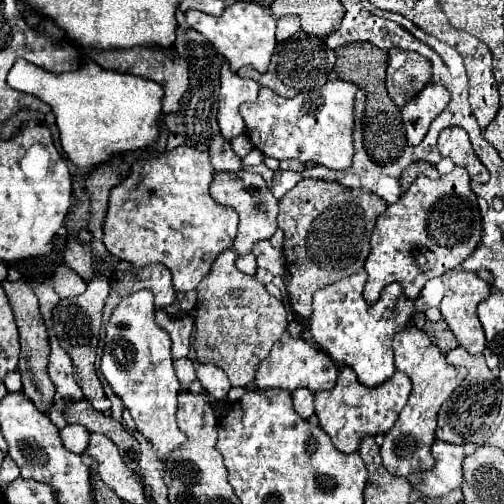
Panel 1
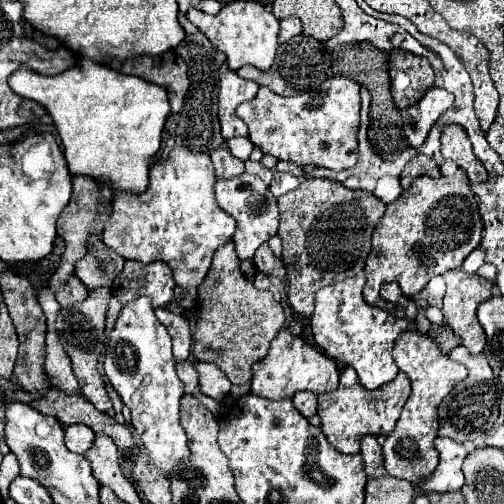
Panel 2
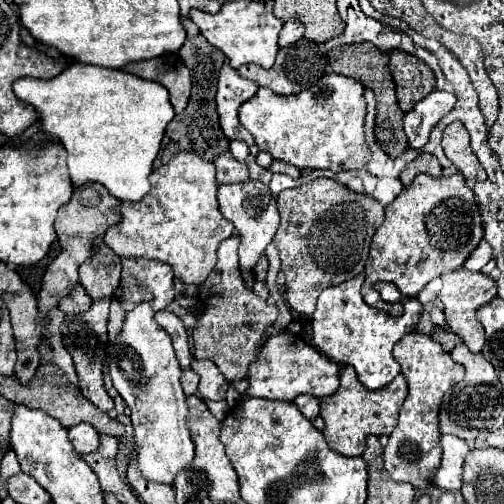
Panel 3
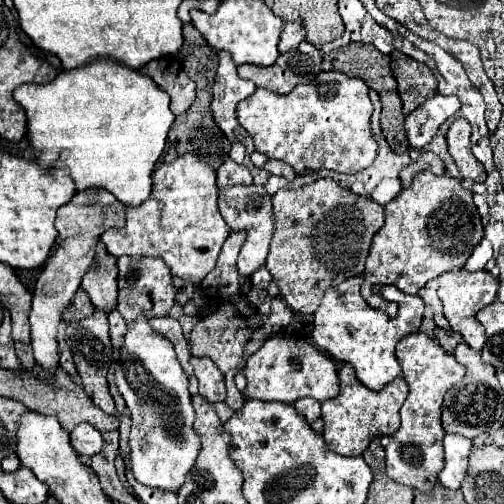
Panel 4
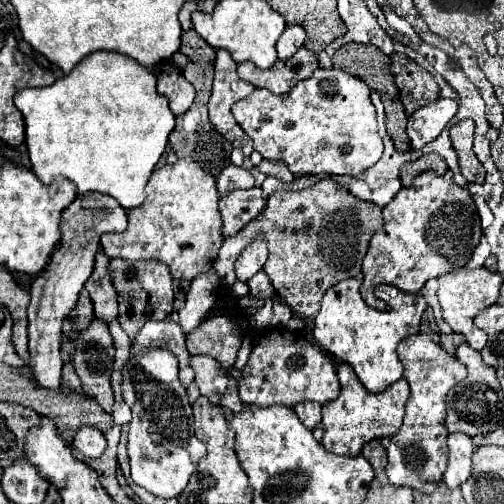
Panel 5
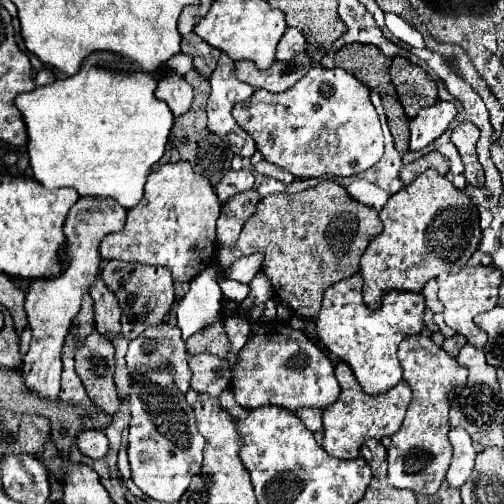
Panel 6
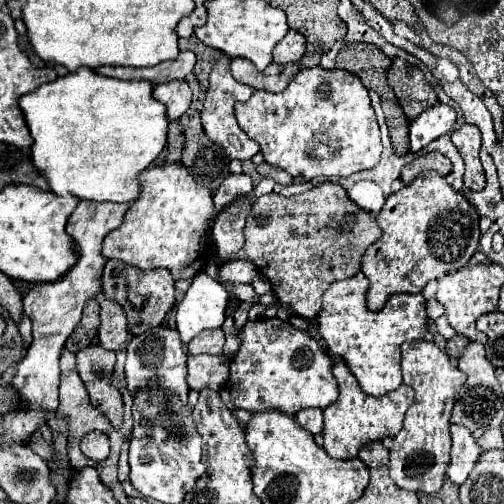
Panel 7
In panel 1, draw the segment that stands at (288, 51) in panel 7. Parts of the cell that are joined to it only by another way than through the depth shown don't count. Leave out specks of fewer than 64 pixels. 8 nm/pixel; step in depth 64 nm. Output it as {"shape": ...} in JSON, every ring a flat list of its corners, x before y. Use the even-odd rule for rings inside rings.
{"shape":[[282,16,278,18,278,30,276,30,276,40,288,40,292,34,300,30,300,20,296,16]]}

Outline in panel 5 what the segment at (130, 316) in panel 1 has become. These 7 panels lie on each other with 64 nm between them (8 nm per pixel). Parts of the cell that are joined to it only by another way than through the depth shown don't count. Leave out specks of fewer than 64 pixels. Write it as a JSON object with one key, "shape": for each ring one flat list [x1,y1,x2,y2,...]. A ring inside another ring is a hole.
{"shape":[[152,348,146,354,134,356,124,368,124,400,132,408,130,436,128,436,128,456,132,466,132,480,158,498,178,498,186,488,190,476,196,472,200,458,206,452,202,440,194,436,194,416,186,396,186,388,178,380,176,358,168,350]]}

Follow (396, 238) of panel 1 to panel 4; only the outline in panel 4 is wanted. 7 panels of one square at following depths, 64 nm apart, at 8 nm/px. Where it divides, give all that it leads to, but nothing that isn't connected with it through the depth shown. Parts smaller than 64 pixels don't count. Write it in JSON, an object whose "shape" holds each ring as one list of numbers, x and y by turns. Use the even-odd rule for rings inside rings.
{"shape":[[416,174,412,186,388,202,384,212,386,222,374,234,362,284,362,296,372,308,380,308,380,296,372,292,372,286,394,284,404,294,418,294,432,278,464,268,472,250,482,240,482,222,472,202,472,192,452,176]]}

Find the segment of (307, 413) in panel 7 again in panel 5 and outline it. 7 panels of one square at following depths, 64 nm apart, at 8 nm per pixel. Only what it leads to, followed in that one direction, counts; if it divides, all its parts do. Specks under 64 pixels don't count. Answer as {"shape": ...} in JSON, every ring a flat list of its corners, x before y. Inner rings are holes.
{"shape":[[298,404,298,406,294,408,294,412,298,414,298,418,300,418,310,430,320,424,320,420,322,420,320,410,322,410,320,404]]}

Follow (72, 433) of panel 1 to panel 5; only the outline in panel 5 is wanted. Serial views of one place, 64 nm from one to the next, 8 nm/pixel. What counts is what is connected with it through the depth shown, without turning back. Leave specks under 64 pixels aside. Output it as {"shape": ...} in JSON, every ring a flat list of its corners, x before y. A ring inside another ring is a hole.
{"shape":[[82,428,76,432,72,446,88,458,100,458,106,450,106,438,98,428]]}

